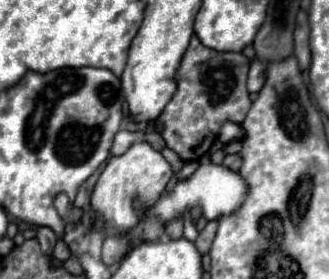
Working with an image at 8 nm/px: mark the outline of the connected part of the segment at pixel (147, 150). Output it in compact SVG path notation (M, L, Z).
M147 141L133 143L123 155L119 157L113 155L107 161L107 167L99 175L99 181L93 189L91 207L113 231L129 231L141 219L141 215L133 209L133 197L139 197L145 205L151 205L153 201L157 201L161 191L165 191L171 175L173 175L171 165L159 151L155 151Z

